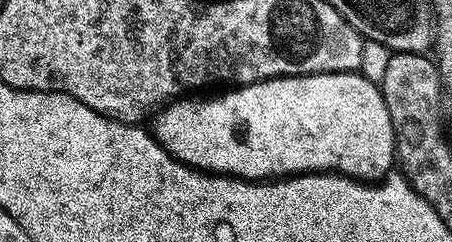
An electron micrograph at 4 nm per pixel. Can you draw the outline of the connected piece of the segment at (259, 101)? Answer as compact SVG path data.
M362 73L268 79L266 83L254 83L228 92L228 95L219 95L216 99L183 97L168 102L154 116L155 139L178 163L184 163L192 171L229 175L232 179L246 179L249 183L324 173L348 175L350 179L360 181L383 181L391 167L393 171L396 166L395 130L385 97L382 90Z

